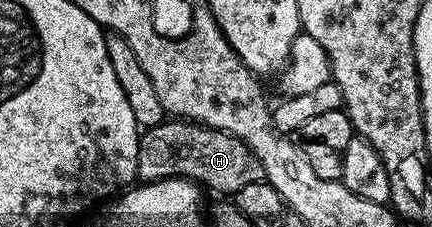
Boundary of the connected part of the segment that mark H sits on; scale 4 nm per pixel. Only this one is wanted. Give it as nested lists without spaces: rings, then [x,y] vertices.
[[[165,119],[139,134],[137,147],[138,180],[146,183],[184,177],[198,183],[204,190],[233,195],[248,183],[264,180],[261,163],[241,139],[220,129],[211,129],[186,119]]]

